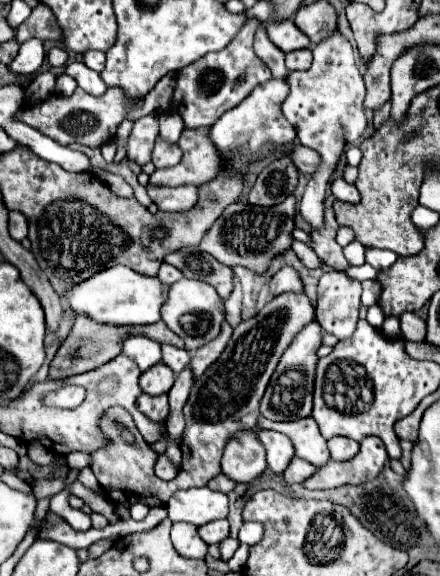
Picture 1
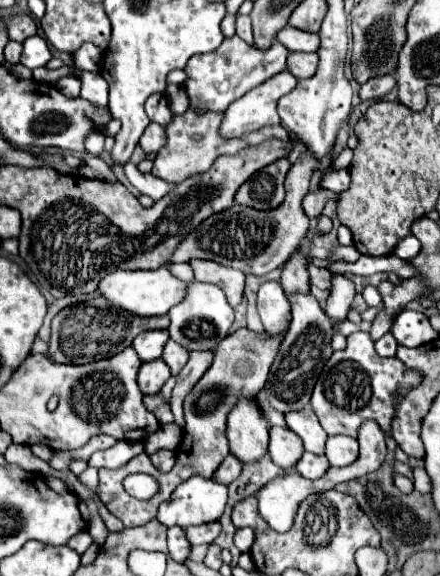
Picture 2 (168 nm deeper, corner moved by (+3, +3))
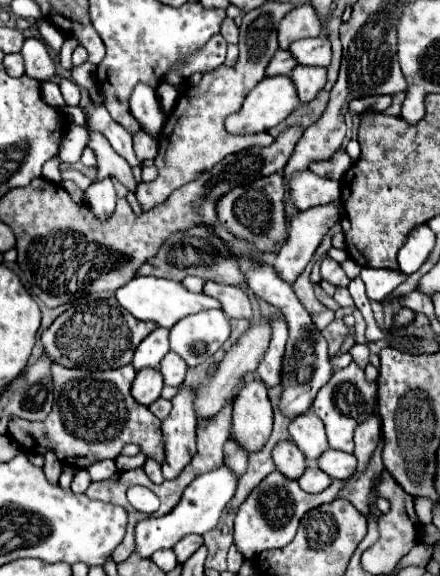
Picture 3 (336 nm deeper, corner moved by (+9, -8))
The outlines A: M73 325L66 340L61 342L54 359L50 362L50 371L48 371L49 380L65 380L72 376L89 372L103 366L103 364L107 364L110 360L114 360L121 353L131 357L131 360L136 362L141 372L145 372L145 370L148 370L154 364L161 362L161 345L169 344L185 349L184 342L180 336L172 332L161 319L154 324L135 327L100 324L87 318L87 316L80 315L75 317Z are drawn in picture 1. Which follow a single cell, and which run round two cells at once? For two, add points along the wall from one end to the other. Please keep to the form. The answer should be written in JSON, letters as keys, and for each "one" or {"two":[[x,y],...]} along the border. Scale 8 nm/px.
{"A":{"two":[[161,344],[146,335],[130,335],[122,343],[122,352]]}}

